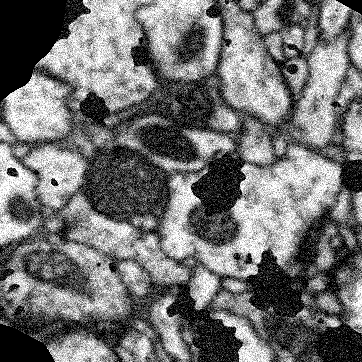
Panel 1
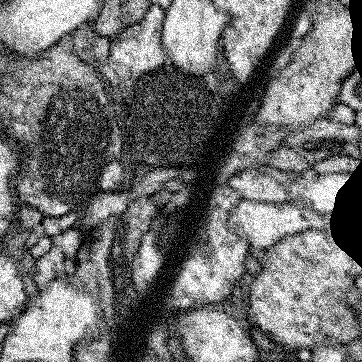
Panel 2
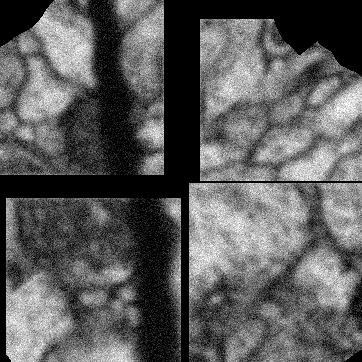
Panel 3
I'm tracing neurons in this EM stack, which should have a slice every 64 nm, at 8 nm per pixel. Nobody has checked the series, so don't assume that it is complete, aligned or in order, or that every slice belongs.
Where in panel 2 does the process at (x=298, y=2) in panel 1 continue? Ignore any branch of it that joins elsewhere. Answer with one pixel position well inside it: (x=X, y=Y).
(x=326, y=138)

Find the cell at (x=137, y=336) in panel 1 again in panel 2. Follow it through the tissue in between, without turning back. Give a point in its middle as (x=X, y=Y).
(x=29, y=219)

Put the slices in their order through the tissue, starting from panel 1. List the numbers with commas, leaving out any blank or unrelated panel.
1, 3, 2

